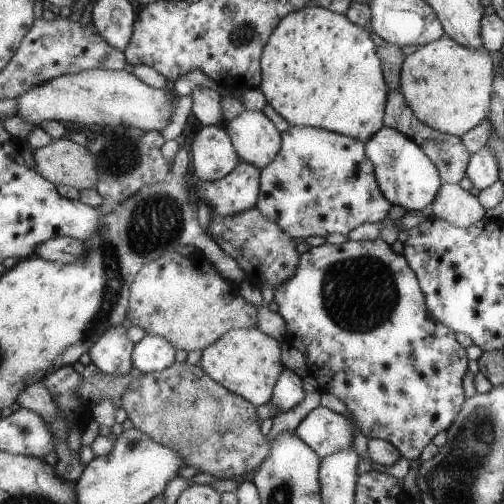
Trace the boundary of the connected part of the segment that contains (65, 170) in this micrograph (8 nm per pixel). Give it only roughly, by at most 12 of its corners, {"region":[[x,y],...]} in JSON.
{"region":[[65,135],[34,152],[52,184],[99,183],[97,158]]}

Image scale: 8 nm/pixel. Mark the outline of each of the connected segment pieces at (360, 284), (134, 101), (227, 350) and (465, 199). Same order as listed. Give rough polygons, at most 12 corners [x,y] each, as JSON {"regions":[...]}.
{"regions":[[[383,238],[324,243],[274,293],[366,438],[420,460],[467,348]],[[125,70],[63,74],[16,98],[33,127],[163,132],[169,93]],[[229,330],[203,352],[214,382],[257,407],[286,368],[282,344]],[[443,183],[432,204],[438,218],[464,228],[487,215],[479,195]]]}

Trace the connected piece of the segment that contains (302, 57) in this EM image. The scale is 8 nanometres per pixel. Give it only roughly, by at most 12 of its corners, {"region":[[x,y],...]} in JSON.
{"region":[[287,14],[259,89],[290,125],[367,143],[389,97],[371,30]]}

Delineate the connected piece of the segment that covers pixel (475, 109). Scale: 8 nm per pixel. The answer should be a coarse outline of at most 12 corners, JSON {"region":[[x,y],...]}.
{"region":[[446,35],[406,56],[400,90],[462,138],[490,116],[493,54]]}

